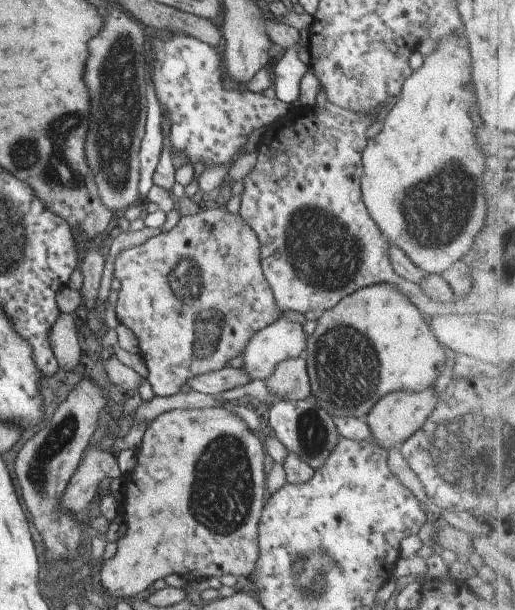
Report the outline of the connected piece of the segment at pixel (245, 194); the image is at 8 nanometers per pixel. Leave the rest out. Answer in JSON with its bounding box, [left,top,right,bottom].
[239,101,402,314]

